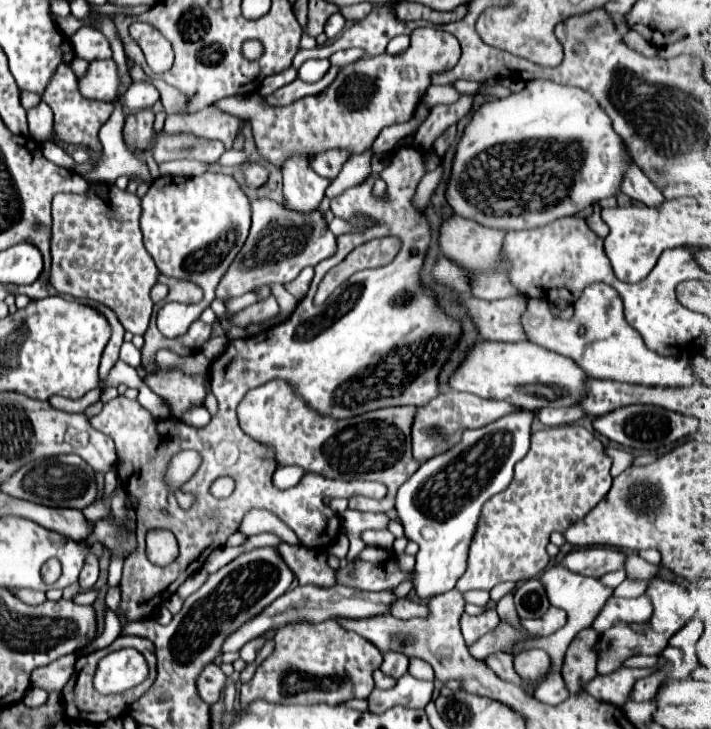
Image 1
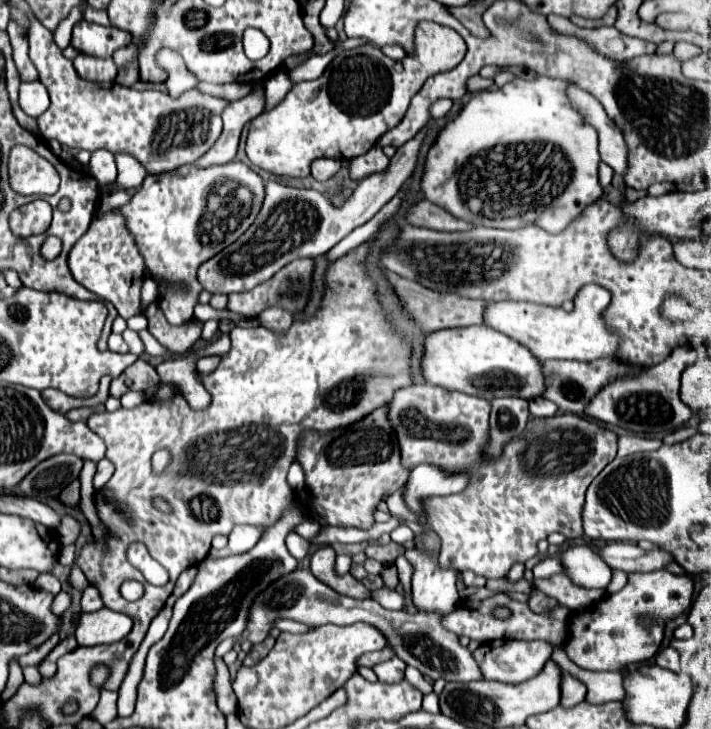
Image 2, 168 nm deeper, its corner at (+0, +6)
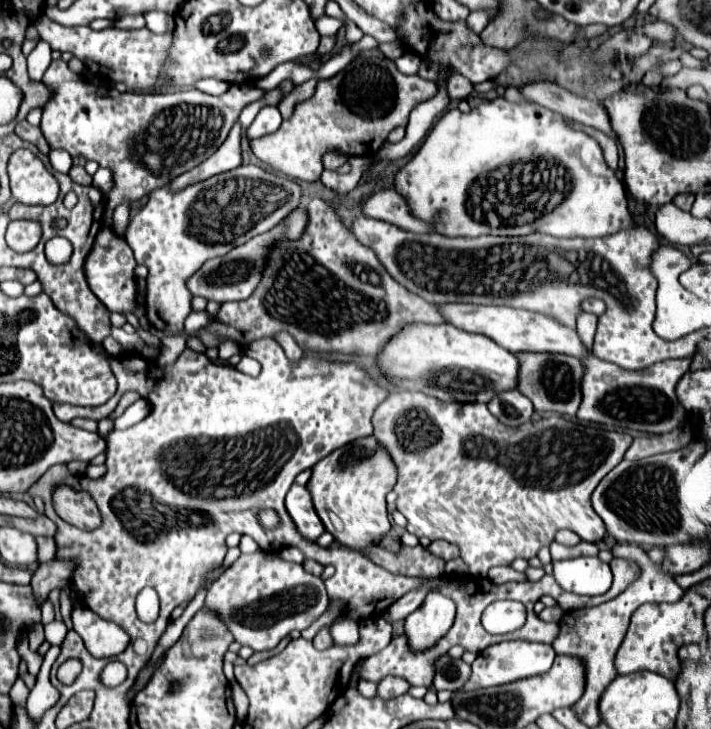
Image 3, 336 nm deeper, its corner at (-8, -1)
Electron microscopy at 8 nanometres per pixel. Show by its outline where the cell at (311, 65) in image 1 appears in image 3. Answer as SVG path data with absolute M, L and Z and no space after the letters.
M264 107L257 114L255 118L255 124L249 126L247 130L247 136L249 138L259 138L259 136L264 136L278 130L281 125L283 118L278 115L277 111L269 111L269 107Z

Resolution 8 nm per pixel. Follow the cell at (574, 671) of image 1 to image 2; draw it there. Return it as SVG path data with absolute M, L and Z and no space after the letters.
M569 673L563 675L563 685L561 685L561 705L563 707L575 707L577 703L585 699L585 693L587 693L587 687L581 681L577 681Z

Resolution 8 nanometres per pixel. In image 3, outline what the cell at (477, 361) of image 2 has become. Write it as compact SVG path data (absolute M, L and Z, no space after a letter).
M451 324L445 326L407 326L383 352L379 364L389 380L403 390L417 390L433 398L451 402L489 404L499 392L519 388L519 358L483 334L471 334Z

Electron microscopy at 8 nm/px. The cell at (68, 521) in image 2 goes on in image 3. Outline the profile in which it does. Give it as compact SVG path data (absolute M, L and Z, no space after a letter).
M63 558L41 564L39 570L33 574L33 580L31 580L35 596L43 602L53 588L65 588L67 582L71 580L71 574L73 574L75 566L79 566L77 560L67 560L65 562Z

